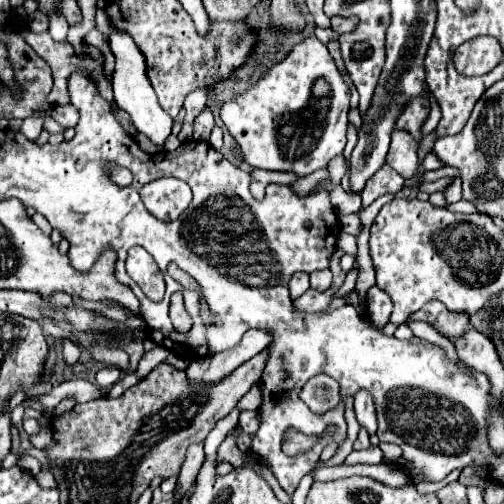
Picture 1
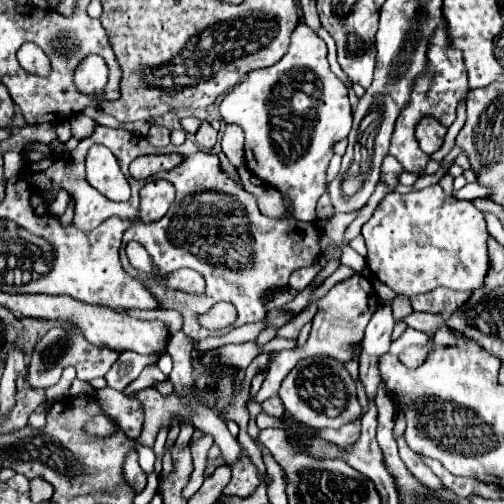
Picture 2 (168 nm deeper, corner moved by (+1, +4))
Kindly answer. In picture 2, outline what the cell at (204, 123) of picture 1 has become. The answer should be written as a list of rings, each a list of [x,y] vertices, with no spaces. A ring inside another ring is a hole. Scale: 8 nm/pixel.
[[[205,121],[205,123],[201,125],[201,129],[197,131],[197,135],[195,135],[195,141],[197,141],[203,149],[213,149],[215,143],[217,143],[217,131]]]

